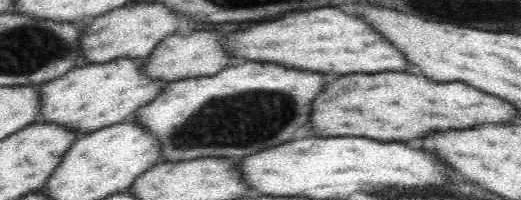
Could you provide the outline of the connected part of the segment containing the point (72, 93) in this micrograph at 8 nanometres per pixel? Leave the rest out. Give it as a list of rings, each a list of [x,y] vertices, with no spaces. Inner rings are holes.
[[[120,57],[106,63],[83,63],[62,77],[38,85],[42,96],[39,117],[66,125],[80,134],[93,132],[132,118],[138,109],[152,103],[166,85],[166,80],[152,78],[144,72],[143,59]]]

